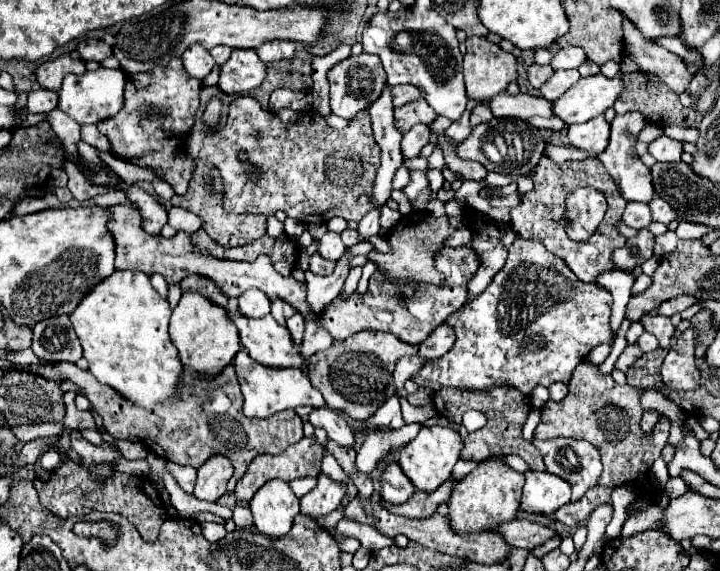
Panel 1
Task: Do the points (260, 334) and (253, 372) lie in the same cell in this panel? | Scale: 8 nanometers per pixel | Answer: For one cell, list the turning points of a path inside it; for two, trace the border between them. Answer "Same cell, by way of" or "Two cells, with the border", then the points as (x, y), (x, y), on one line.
Two cells, with the border (242, 348), (245, 348), (247, 350), (247, 353), (249, 353), (251, 359), (254, 359), (254, 362), (260, 363), (262, 366), (302, 368)

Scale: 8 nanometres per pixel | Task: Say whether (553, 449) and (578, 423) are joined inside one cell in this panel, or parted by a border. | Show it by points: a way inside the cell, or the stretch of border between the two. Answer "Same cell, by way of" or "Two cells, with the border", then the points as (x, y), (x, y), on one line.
Two cells, with the border (535, 438), (549, 440), (556, 439), (557, 437), (566, 437), (591, 443), (593, 447), (599, 450), (602, 463), (602, 473), (597, 481), (597, 485)

